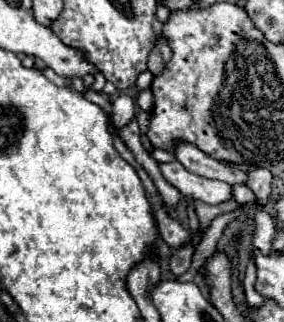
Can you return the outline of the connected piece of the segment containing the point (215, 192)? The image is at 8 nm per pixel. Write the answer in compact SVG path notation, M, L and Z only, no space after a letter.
M178 161L172 163L158 163L166 181L170 181L184 197L194 197L210 205L218 205L232 197L232 189L228 183L206 179L186 171Z

